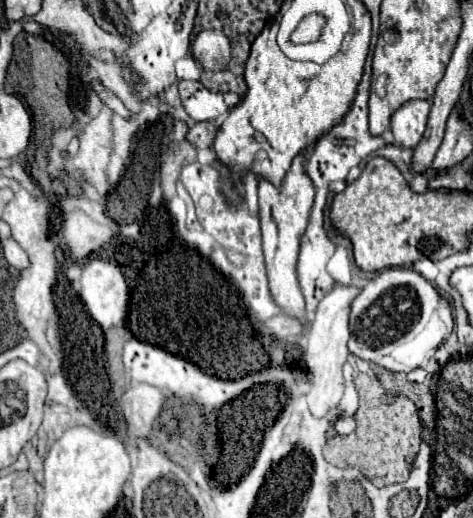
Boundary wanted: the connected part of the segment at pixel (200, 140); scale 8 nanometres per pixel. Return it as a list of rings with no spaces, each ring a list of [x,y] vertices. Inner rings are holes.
[[[198,122],[188,130],[186,140],[196,148],[210,148],[210,144],[214,142],[214,132],[216,130],[210,122]]]

